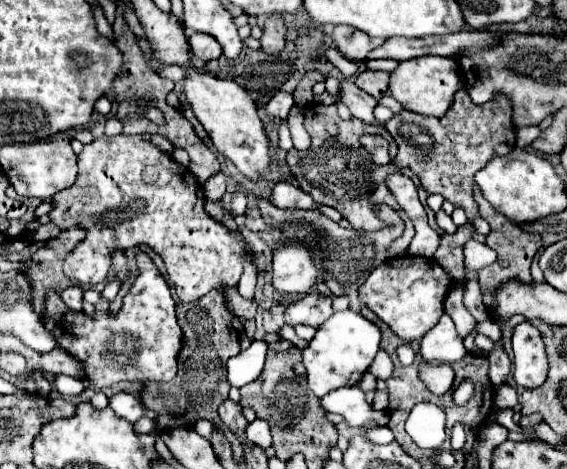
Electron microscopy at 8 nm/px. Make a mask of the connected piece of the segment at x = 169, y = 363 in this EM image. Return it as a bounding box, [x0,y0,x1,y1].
[42,255,182,389]

